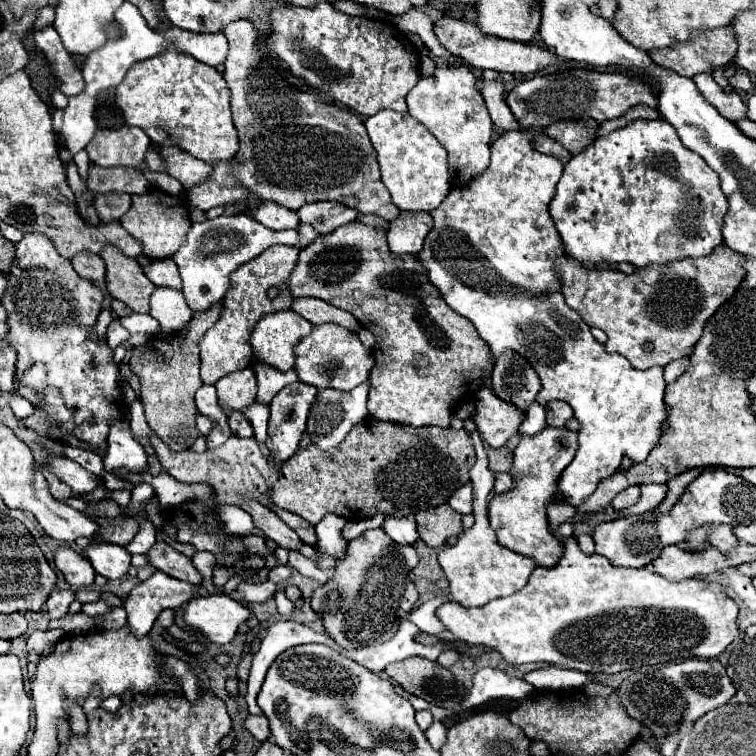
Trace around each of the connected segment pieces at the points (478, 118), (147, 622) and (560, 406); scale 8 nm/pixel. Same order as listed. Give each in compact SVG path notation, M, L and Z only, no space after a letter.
M442 67L434 75L422 77L416 87L408 93L408 113L418 119L448 151L450 177L454 185L470 183L490 163L492 143L492 119L484 105L482 95L474 87L476 77L468 67Z
M156 571L150 579L138 583L126 597L128 625L136 631L136 637L144 637L158 613L164 609L178 609L188 603L200 591L198 585L178 581L162 571Z
M552 401L548 407L546 407L546 419L548 419L548 425L550 427L564 427L568 419L572 419L574 413L572 413L572 407L564 401Z

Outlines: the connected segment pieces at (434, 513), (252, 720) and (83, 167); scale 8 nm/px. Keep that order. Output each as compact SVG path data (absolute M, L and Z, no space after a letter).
M438 505L416 513L416 525L420 539L428 547L442 547L448 537L462 533L460 515L450 509L450 505Z
M248 715L248 719L244 721L244 729L248 729L258 741L266 741L270 737L268 719L264 719L264 715Z
M85 149L82 151L79 151L74 157L73 157L74 163L76 163L78 167L78 171L80 176L86 180L88 177L88 169L90 166L90 160L88 157L88 154Z

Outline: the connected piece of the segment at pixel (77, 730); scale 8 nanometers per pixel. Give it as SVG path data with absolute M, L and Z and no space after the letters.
M68 701L66 711L70 715L70 729L74 735L86 735L88 733L88 723L86 723L86 715L82 711L82 707L76 701Z

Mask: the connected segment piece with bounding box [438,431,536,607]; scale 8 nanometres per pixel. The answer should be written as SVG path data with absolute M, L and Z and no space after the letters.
M470 431L472 437L472 445L474 451L478 455L478 469L470 471L472 483L474 483L474 517L476 523L472 525L472 529L468 529L466 533L462 533L458 537L458 543L452 545L450 549L444 549L438 557L438 563L450 583L450 599L464 605L464 607L480 607L486 605L488 601L496 599L496 597L506 597L512 595L514 591L520 591L526 583L530 573L536 567L536 561L530 557L524 557L516 551L504 549L498 541L496 541L496 533L492 531L490 523L488 523L488 495L492 493L494 487L494 475L490 475L488 469L488 457L486 451L482 447L482 439L478 431Z

